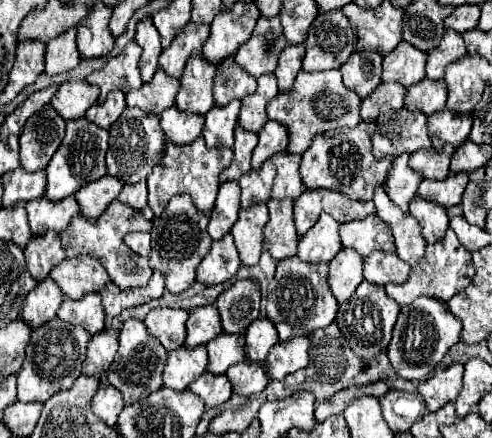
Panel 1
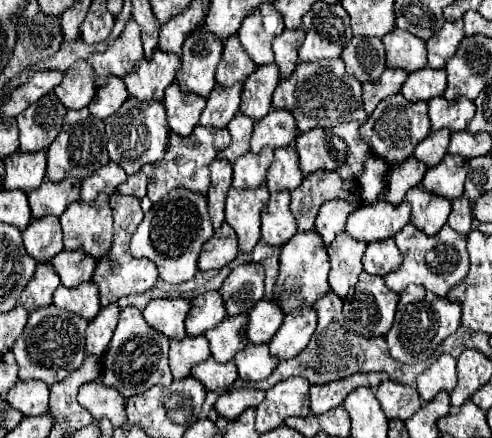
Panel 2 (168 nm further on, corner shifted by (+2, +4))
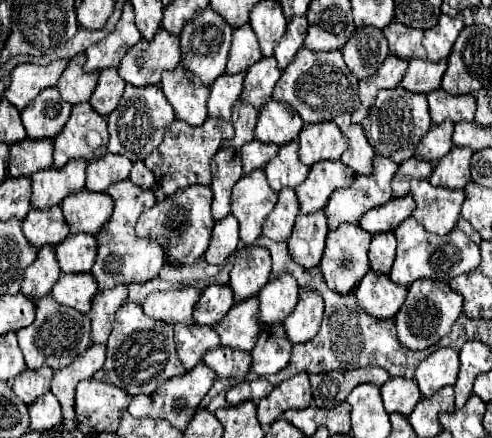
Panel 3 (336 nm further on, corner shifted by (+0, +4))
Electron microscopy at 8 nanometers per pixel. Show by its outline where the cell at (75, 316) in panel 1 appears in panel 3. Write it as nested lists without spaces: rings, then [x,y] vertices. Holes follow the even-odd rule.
[[[62,274],[52,288],[52,298],[58,304],[88,314],[96,292],[98,292],[98,284],[92,274]]]

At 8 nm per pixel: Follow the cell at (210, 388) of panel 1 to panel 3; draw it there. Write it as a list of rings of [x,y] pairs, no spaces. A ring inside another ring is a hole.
[[[214,348],[202,360],[218,378],[244,378],[250,372],[250,354],[230,348]]]

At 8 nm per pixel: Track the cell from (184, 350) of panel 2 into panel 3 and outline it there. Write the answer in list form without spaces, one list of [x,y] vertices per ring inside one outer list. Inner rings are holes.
[[[174,326],[174,340],[176,340],[176,352],[186,370],[192,370],[202,356],[218,346],[218,334],[210,326]]]

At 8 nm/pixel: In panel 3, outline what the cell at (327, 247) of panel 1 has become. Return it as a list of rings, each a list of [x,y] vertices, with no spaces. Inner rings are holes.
[[[384,156],[374,158],[372,176],[356,176],[350,188],[338,190],[330,196],[328,206],[324,208],[328,218],[328,230],[338,228],[344,222],[356,224],[364,212],[378,208],[392,200],[390,182],[396,172],[396,164]]]

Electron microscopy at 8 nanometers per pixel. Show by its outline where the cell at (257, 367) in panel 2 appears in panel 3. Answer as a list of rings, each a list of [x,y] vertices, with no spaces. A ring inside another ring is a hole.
[[[282,324],[266,326],[260,332],[258,342],[252,350],[252,372],[256,372],[258,376],[280,372],[282,368],[286,368],[290,360],[290,352],[292,352],[292,344],[286,338],[284,326]]]

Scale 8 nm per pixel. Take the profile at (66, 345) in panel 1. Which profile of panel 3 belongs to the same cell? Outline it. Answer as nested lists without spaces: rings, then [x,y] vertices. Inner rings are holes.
[[[44,296],[36,302],[34,322],[28,328],[22,328],[18,332],[18,344],[22,348],[26,368],[38,370],[42,366],[50,366],[52,370],[60,370],[60,368],[66,368],[68,364],[72,364],[76,360],[76,356],[86,352],[86,348],[92,344],[90,320],[84,314],[80,314],[78,310],[58,304],[52,296]]]

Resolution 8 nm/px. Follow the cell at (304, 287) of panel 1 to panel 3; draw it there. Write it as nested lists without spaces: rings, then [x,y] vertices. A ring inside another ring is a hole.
[[[324,210],[308,216],[300,214],[296,218],[292,236],[288,238],[288,252],[292,260],[306,270],[316,268],[324,256],[326,234],[328,234],[328,224]]]

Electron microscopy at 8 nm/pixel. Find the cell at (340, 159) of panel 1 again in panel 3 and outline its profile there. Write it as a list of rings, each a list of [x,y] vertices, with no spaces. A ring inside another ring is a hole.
[[[334,122],[306,124],[300,132],[300,150],[298,156],[306,166],[312,166],[320,160],[340,160],[342,152],[348,148],[346,136]]]

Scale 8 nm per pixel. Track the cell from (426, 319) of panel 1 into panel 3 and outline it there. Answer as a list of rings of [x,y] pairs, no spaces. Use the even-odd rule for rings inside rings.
[[[416,280],[408,286],[408,296],[398,310],[394,322],[398,330],[398,342],[410,350],[426,350],[444,338],[458,316],[462,314],[462,296],[452,292],[448,284],[436,280]]]

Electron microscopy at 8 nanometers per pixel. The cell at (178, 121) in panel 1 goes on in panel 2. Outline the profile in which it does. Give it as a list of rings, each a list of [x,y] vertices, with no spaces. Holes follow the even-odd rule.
[[[174,82],[166,90],[164,106],[166,106],[170,130],[180,136],[188,136],[196,128],[198,118],[206,106],[206,100],[196,94],[184,94]]]

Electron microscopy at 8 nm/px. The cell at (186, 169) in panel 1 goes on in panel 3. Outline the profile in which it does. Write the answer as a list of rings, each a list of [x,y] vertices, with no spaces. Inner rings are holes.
[[[208,116],[202,126],[192,128],[192,126],[176,120],[170,126],[170,130],[166,132],[162,146],[144,160],[146,168],[150,168],[150,172],[156,176],[156,182],[160,184],[160,188],[164,190],[166,196],[174,194],[180,188],[188,188],[194,184],[210,186],[210,160],[218,152],[222,142],[230,140],[230,136],[234,136],[232,122],[224,122],[224,120]]]

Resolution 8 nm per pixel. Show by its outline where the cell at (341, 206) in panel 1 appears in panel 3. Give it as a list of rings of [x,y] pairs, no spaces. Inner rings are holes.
[[[316,162],[310,168],[308,178],[296,188],[298,204],[302,214],[314,214],[318,210],[324,210],[330,194],[338,188],[350,188],[356,174],[350,170],[350,166],[338,162]]]

